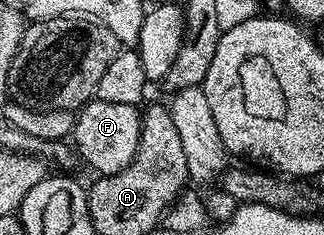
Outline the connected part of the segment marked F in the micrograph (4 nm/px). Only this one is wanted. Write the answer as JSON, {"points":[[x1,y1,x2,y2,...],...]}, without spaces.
{"points":[[89,100,77,109,72,144,79,157,95,168,95,173,111,176,127,168,136,154,142,118,133,104]]}

